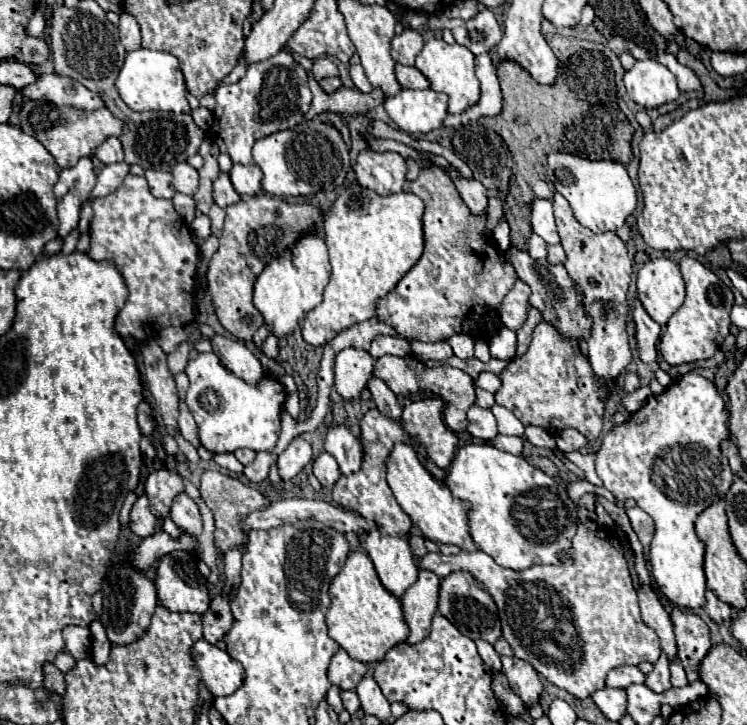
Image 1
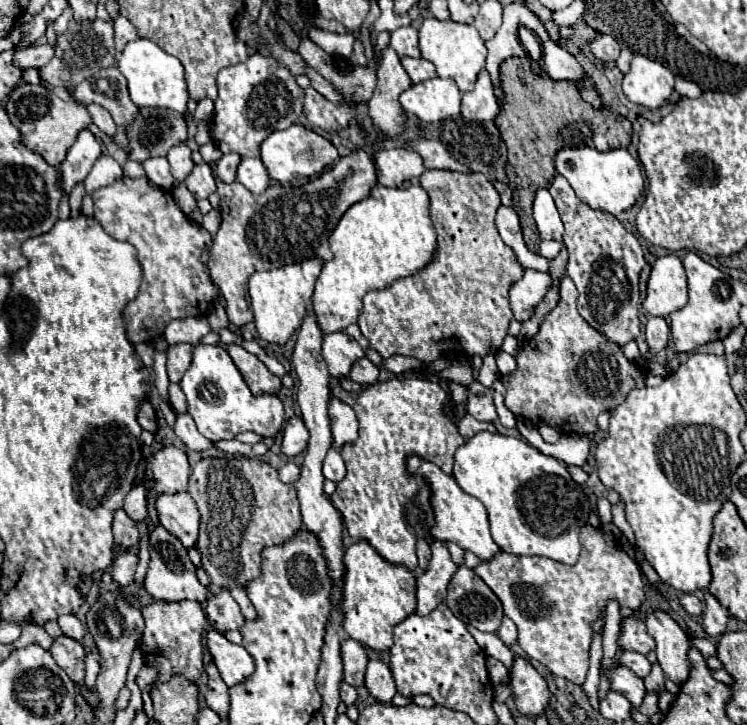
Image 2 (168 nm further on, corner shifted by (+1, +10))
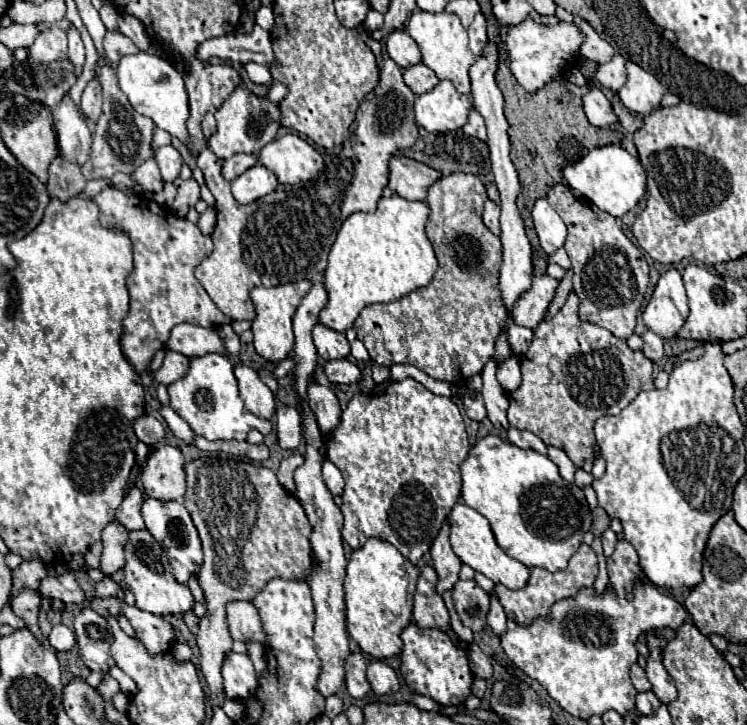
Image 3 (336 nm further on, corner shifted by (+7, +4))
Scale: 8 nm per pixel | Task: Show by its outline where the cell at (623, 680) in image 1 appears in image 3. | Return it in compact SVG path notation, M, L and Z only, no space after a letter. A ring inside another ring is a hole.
M633 664L633 666L631 666L631 682L633 682L633 686L637 688L637 692L647 692L647 690L651 690L651 684L649 684L649 680L647 680L647 676L645 676L645 670L643 670L639 664Z

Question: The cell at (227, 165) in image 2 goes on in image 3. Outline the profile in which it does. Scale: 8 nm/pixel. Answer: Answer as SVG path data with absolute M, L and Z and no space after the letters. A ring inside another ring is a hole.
M235 154L231 158L227 158L223 162L223 178L225 180L235 180L237 176L241 176L245 170L249 170L251 166L255 166L259 160L253 154Z

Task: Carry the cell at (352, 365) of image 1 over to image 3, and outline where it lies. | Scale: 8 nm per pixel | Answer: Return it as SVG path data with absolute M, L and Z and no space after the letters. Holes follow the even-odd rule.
M323 324L313 328L313 342L317 346L317 354L323 360L339 360L349 356L349 342L343 332L335 332Z

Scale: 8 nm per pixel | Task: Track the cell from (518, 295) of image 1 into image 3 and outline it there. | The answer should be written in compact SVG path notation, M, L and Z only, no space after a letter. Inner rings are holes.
M547 274L537 276L537 278L533 280L531 290L525 292L525 294L517 300L517 304L515 304L513 312L511 312L513 322L515 322L515 324L521 324L521 326L525 326L525 328L535 330L535 328L539 326L539 322L541 322L541 320L545 318L545 314L547 314L547 308L549 308L553 296L555 296L557 284L559 284L559 282L557 282L555 278L551 278L551 276L547 276Z

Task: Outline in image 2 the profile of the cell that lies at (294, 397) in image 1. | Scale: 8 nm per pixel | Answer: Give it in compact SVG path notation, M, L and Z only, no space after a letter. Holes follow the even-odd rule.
M293 416L285 422L285 428L283 428L283 454L285 456L297 456L305 450L305 446L309 444L309 430L305 428L303 420Z

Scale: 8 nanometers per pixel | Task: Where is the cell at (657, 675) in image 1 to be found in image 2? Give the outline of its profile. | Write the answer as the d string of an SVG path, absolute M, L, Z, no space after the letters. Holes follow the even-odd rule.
M653 664L651 672L643 678L645 682L645 688L651 692L651 690L665 690L665 674L661 670L659 664Z

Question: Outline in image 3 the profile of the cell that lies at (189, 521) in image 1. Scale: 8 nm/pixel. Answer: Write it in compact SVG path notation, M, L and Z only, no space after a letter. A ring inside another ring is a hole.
M147 498L143 502L141 514L143 514L143 520L145 520L145 528L153 534L153 538L167 552L167 558L169 558L169 564L171 564L175 580L179 580L179 584L187 584L189 578L199 574L199 568L203 564L201 540L199 540L199 534L197 534L197 530L193 526L193 520L191 520L187 508L181 502L175 502L175 500L163 502L163 500Z

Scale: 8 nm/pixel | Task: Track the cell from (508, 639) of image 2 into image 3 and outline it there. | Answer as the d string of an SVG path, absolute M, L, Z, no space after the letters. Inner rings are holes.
M491 594L491 606L489 606L489 614L487 614L487 624L493 628L493 632L497 636L501 636L507 628L507 616L503 612L503 606L499 604L499 598L495 594Z

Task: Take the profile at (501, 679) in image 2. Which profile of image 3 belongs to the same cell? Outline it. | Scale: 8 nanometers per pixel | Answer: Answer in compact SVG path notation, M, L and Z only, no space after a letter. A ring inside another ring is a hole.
M471 644L471 646L469 646L467 658L469 658L469 664L471 664L471 672L473 672L477 678L489 678L489 676L493 674L493 668L491 668L489 658L481 652L481 648L479 648L477 644Z

